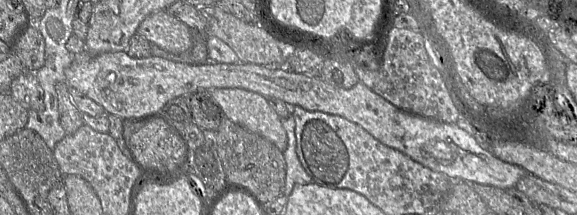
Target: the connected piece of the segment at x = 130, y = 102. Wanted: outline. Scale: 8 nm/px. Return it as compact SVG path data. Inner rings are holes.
M86 51L74 54L73 61L65 70L65 77L68 87L74 87L83 92L90 99L101 105L107 114L114 114L121 117L122 120L140 118L150 114L160 114L159 112L170 100L180 96L191 95L198 90L242 88L259 93L266 98L280 99L288 105L298 105L309 111L321 111L344 117L360 125L384 145L402 152L433 171L446 174L452 181L476 182L507 189L515 187L522 177L529 174L524 168L504 162L488 150L483 149L477 143L474 136L460 128L456 123L446 123L406 112L376 94L361 81L352 88L345 89L329 84L319 76L297 73L285 66L264 66L242 62L227 64L211 61L203 64L186 64L155 56L134 58L124 51L99 55L91 55Z

